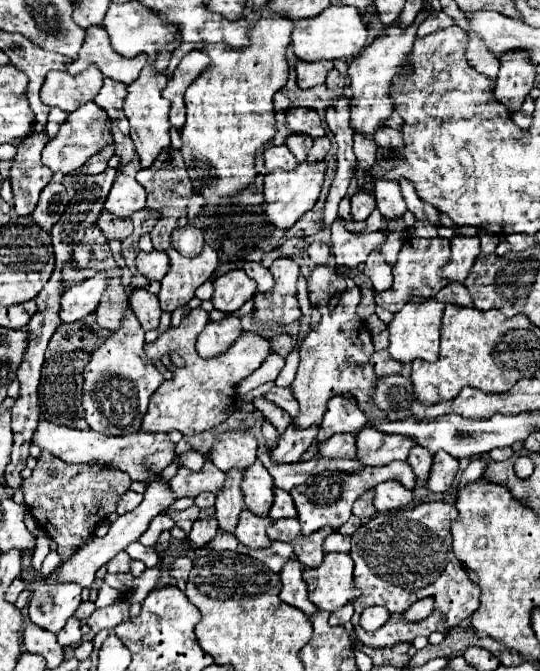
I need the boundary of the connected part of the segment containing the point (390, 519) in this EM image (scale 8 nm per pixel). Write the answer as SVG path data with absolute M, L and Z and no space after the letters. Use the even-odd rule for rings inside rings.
M429 502L429 504L419 504L415 508L409 508L409 510L377 514L375 518L371 518L369 522L365 522L357 528L357 532L351 536L351 552L349 554L355 562L353 584L355 584L355 588L361 590L361 596L351 602L355 606L355 614L353 614L351 622L355 626L355 634L361 644L371 646L371 648L385 648L385 646L393 646L397 642L413 642L417 636L429 636L431 632L447 634L449 628L459 626L465 618L469 618L479 608L481 588L469 580L467 570L463 568L463 564L455 558L455 554L451 550L451 524L457 520L457 516L459 516L459 512L457 512L455 504ZM425 596L437 598L437 610L433 610L433 614L421 622L413 624L413 622L401 620L401 616L391 616L387 620L387 624L383 624L377 632L365 632L359 626L361 610L367 606L377 604L377 606L385 606L391 614L403 614L413 602L417 602Z

